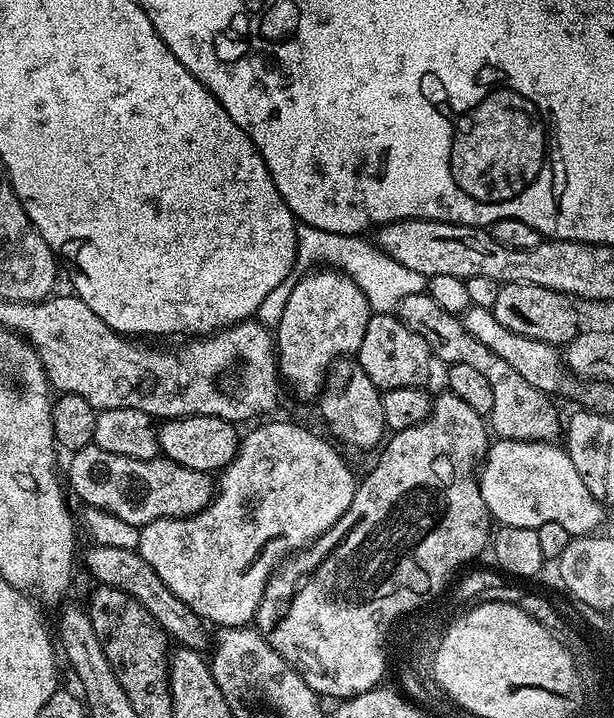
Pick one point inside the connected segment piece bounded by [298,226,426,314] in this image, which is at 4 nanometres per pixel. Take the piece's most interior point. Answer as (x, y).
(385, 282)

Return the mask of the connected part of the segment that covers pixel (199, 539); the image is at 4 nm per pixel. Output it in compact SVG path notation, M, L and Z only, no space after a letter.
M264 424L254 429L243 437L240 451L219 473L212 501L193 516L143 525L139 529L140 541L134 544L135 551L154 566L154 574L186 606L193 608L201 621L220 624L221 629L251 625L273 579L272 571L285 563L284 556L291 557L315 545L316 539L330 531L347 514L348 507L353 507L358 480L340 457L337 445L328 440L300 424Z

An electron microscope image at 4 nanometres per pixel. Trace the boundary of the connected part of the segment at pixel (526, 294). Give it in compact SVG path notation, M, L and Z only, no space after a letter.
M506 284L501 287L498 302L494 302L492 313L506 330L522 334L526 338L541 340L553 346L565 346L574 339L581 327L580 316L576 313L573 297L565 296L558 290L533 284Z

